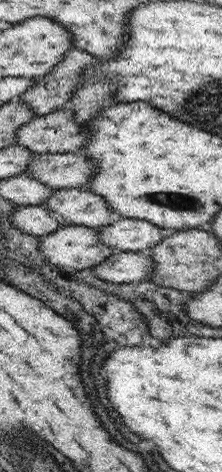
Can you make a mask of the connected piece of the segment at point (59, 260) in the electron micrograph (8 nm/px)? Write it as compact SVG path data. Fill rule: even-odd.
M66 225L40 236L40 255L52 265L84 270L100 264L113 251L98 238L96 228Z

